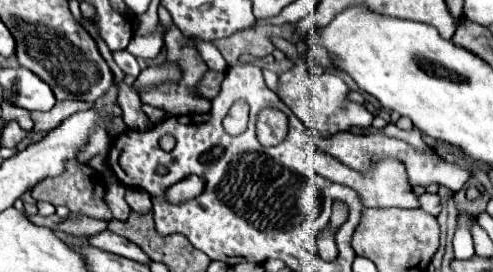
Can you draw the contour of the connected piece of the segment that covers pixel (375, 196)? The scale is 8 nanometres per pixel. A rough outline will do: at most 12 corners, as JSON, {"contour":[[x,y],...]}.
{"contour":[[315,150],[309,166],[343,182],[367,208],[419,208],[403,164],[353,172]]}

